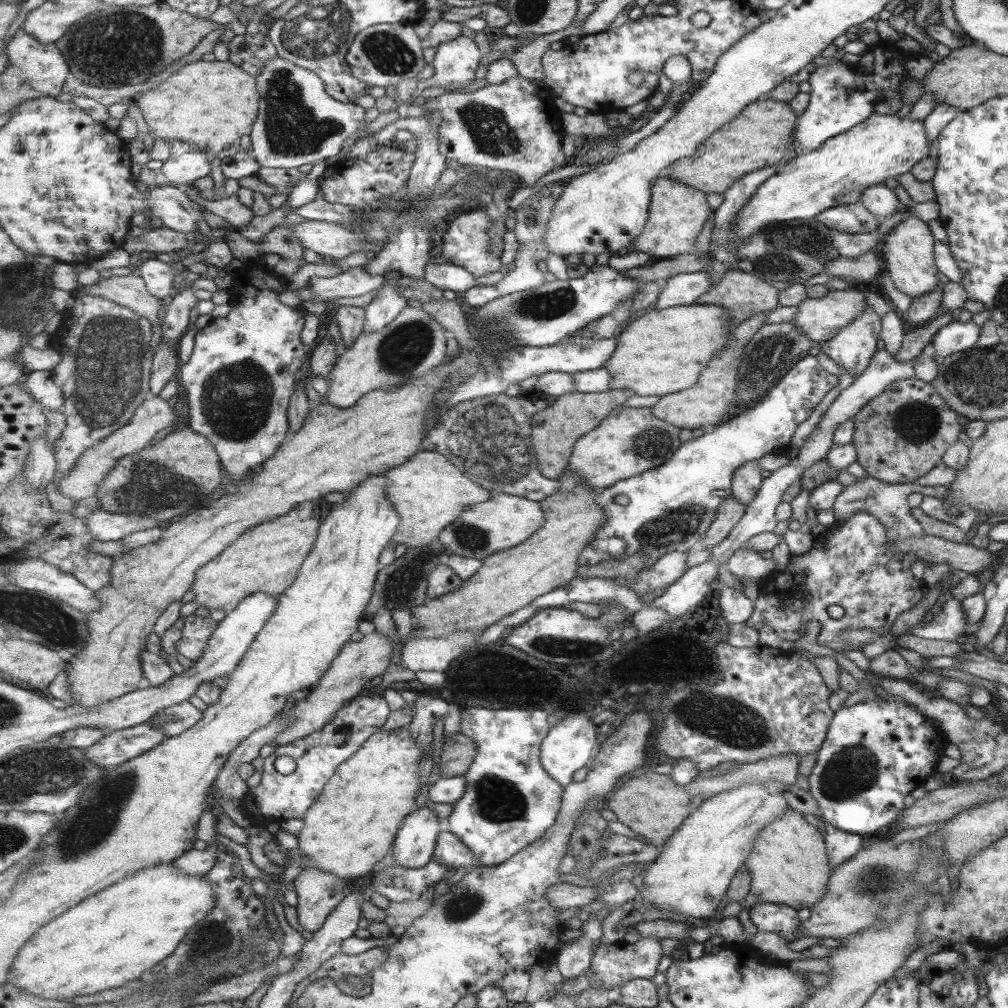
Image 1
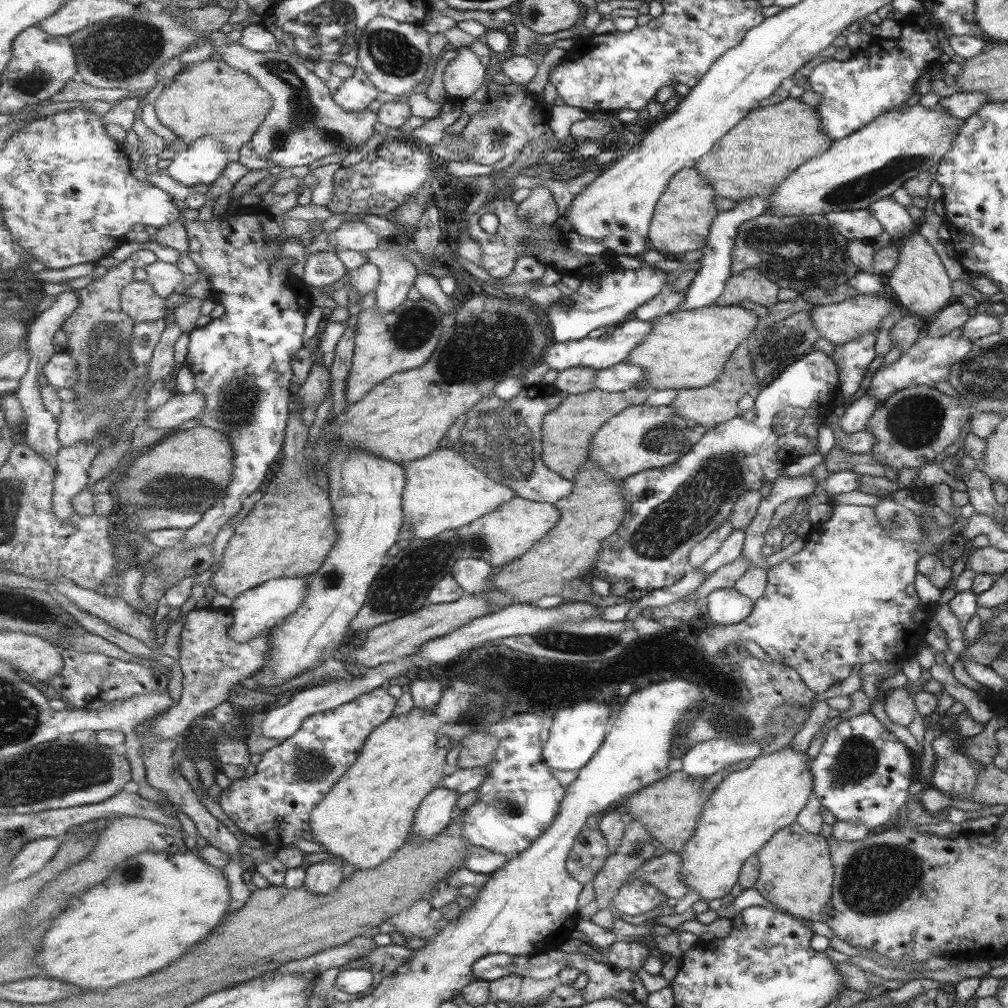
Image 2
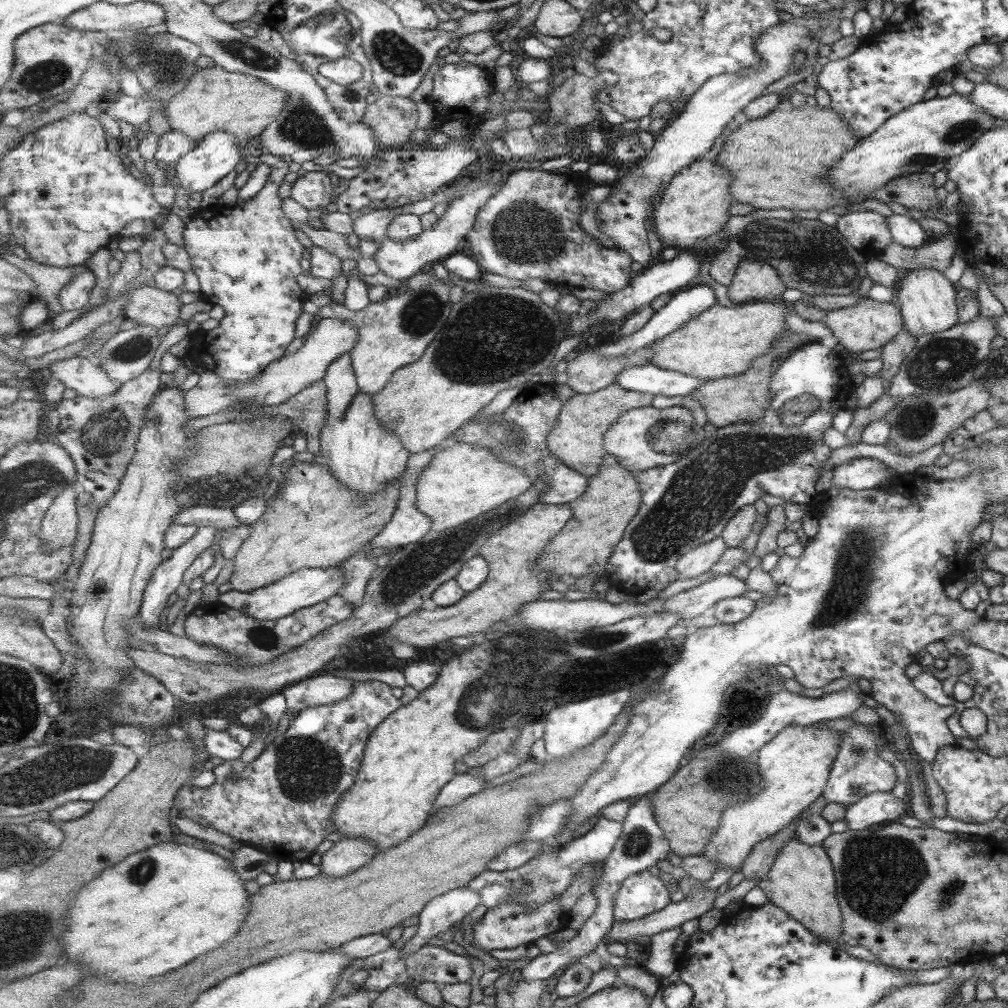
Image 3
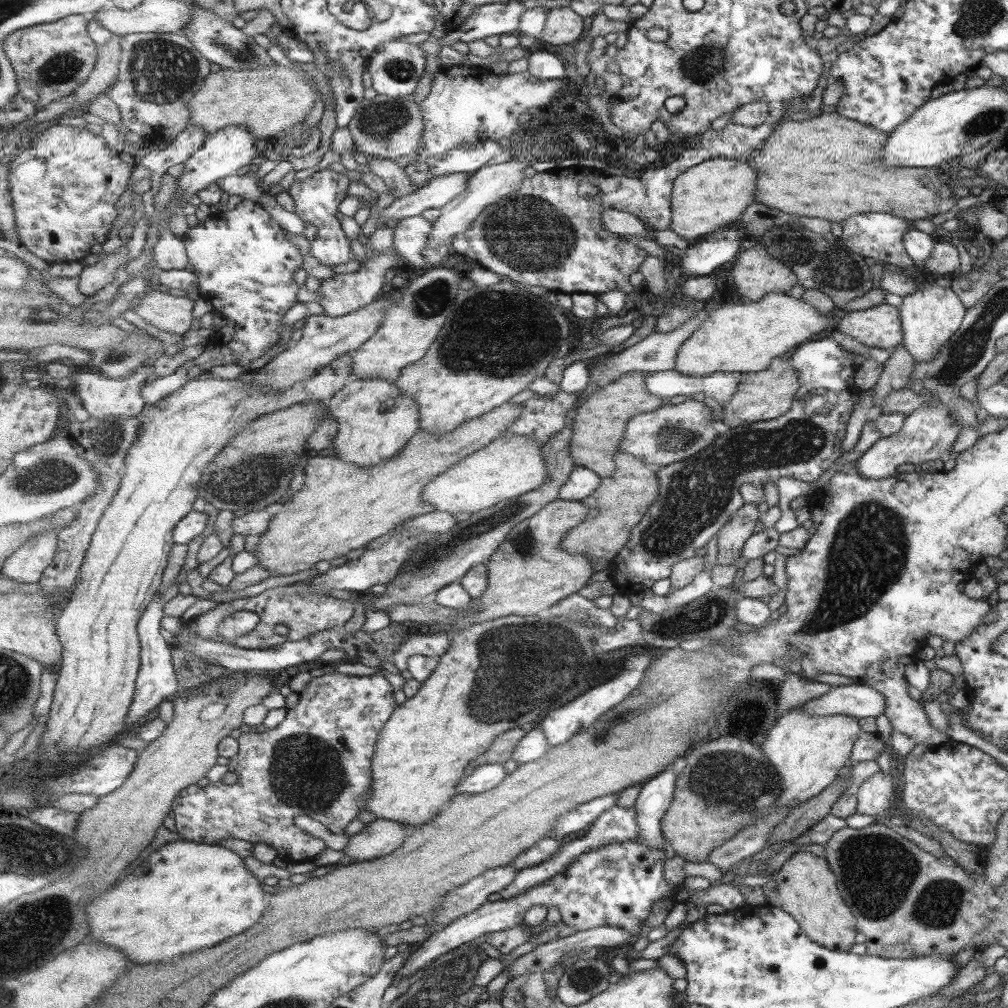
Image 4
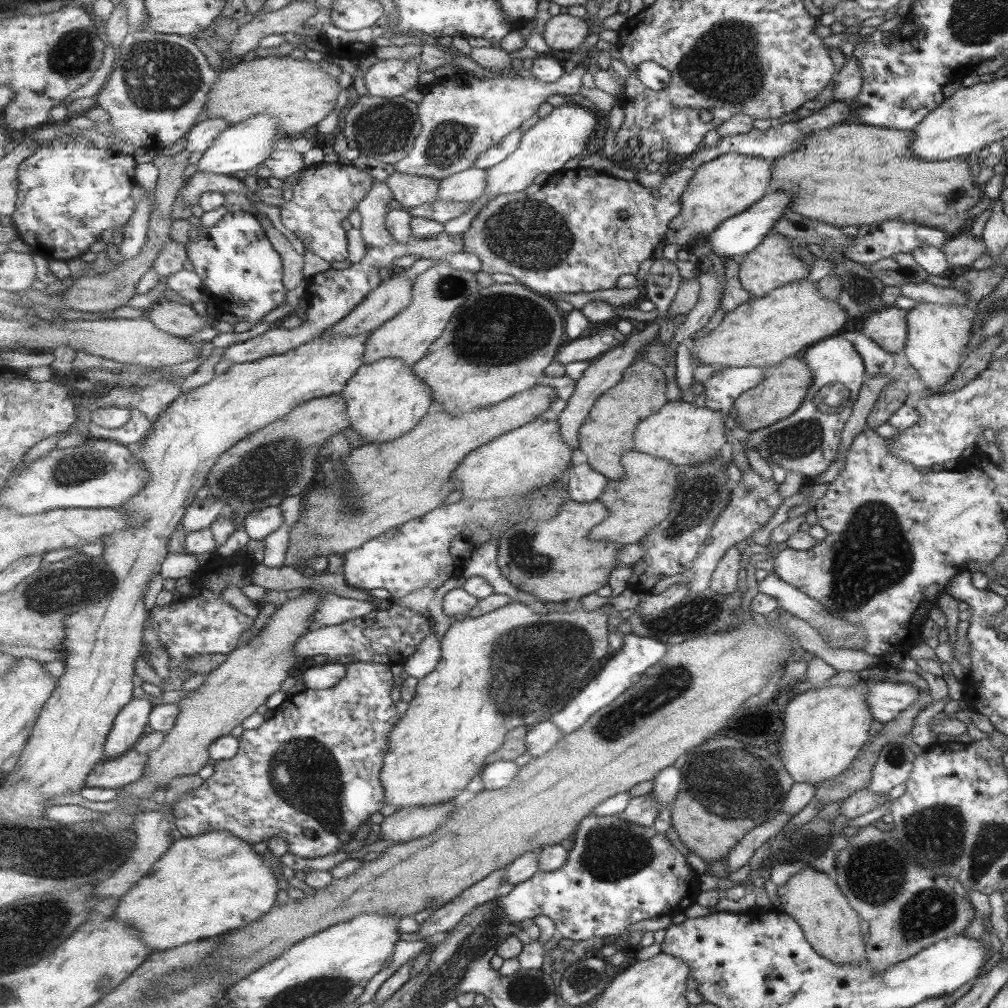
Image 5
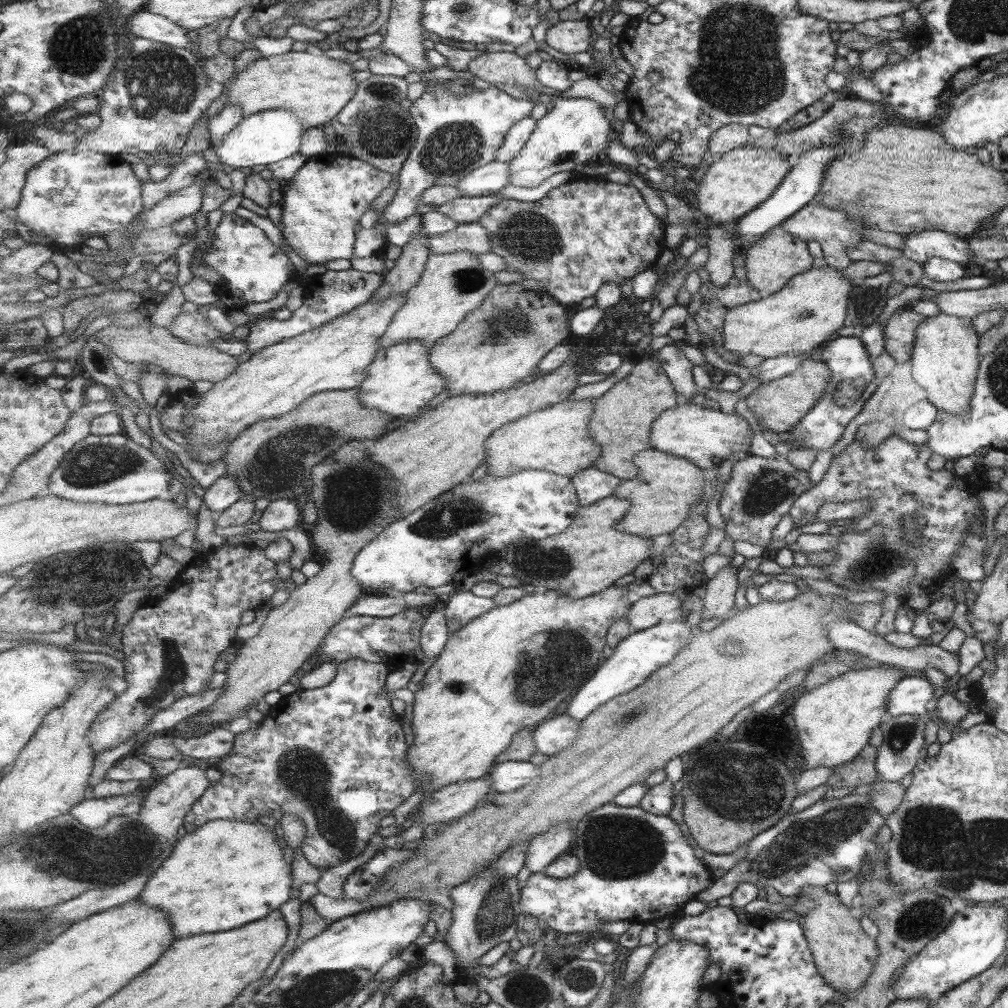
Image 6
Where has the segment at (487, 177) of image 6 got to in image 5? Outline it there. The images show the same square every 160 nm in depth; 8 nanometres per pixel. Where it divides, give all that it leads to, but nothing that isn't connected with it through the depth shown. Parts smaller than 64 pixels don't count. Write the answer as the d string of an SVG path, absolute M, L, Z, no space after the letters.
M474 167L439 181L437 201L473 203L485 195L487 172L487 169Z

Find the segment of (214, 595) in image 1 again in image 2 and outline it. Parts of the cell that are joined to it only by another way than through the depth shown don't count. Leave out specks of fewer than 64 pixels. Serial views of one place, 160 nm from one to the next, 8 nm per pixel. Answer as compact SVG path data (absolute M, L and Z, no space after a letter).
M294 406L284 442L281 467L267 486L259 503L245 518L238 521L234 535L223 553L222 565L211 577L217 592L231 600L250 588L257 588L268 580L281 577L310 577L317 572L336 547L338 518L333 508L330 491L311 480L305 465L305 439L309 426L303 424L302 410Z

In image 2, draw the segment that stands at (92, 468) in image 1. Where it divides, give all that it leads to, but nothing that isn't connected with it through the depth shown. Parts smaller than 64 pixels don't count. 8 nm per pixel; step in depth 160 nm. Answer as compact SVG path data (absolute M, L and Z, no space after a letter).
M174 393L172 399L147 415L145 423L153 428L175 428L191 418L200 417L207 406L205 393Z

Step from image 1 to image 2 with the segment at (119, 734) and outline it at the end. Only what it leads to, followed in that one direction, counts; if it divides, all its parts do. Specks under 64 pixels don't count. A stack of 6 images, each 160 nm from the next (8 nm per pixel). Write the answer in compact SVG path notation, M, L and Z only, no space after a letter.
M202 608L191 611L187 614L186 623L181 631L179 642L180 659L178 660L179 667L184 674L182 696L179 704L173 705L163 716L157 717L157 720L151 721L152 731L155 731L160 737L166 739L186 738L188 730L193 723L205 715L207 711L213 711L217 706L231 701L233 689L240 687L241 681L245 678L251 678L255 672L265 669L267 661L269 661L269 639L271 639L272 629L267 629L261 633L261 636L239 644L231 638L230 628L234 625L234 616L230 610L220 610L214 608Z

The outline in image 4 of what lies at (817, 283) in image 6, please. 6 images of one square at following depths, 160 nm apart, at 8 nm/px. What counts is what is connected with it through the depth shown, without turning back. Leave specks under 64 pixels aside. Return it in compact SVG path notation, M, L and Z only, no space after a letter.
M773 292L760 302L723 304L693 333L678 352L676 369L687 376L716 372L752 373L767 370L772 360L794 350L829 326L829 318L816 308L787 294Z

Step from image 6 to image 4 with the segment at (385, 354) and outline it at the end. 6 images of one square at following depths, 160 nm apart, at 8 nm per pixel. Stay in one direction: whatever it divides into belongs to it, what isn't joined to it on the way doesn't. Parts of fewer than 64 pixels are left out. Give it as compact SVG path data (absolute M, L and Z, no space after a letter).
M354 378L326 403L340 424L333 446L335 458L349 464L370 467L393 460L393 456L399 456L399 451L407 446L420 428L420 404L404 393L397 382L390 380Z

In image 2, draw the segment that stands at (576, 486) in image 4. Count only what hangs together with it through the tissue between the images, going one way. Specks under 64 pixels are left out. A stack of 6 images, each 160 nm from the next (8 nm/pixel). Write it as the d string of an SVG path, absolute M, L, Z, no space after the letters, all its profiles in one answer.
M526 389L513 400L501 400L493 392L456 420L440 447L463 455L493 480L513 488L517 496L555 505L572 495L575 484L545 464L544 418L569 395L559 390L556 394L535 394Z

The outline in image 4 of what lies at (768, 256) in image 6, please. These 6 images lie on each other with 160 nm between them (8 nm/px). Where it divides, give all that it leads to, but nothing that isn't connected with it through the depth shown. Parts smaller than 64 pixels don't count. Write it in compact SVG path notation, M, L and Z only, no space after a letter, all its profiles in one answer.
M758 244L755 247L751 247L746 251L743 251L735 260L735 265L731 270L731 274L728 278L734 280L735 288L741 298L748 298L749 301L760 302L773 292L787 293L798 282L796 274L786 267L781 261L777 260L777 257L770 255L769 249L765 244Z

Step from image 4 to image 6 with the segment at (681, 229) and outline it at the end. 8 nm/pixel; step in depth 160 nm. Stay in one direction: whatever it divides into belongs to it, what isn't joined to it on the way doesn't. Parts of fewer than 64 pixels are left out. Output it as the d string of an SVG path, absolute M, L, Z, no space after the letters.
M750 143L714 159L703 176L696 192L697 209L701 210L714 226L733 226L752 210L759 209L780 187L791 165L773 147Z

